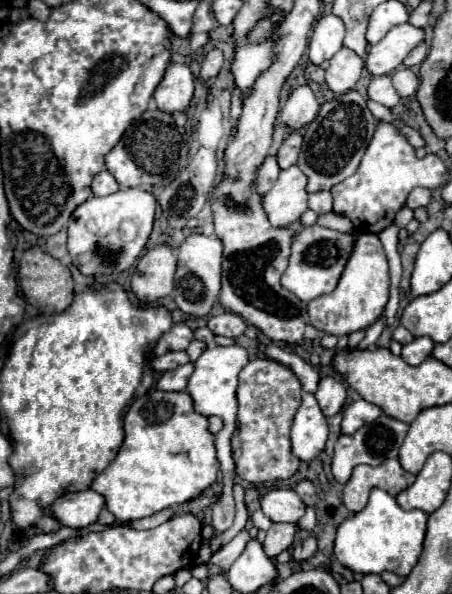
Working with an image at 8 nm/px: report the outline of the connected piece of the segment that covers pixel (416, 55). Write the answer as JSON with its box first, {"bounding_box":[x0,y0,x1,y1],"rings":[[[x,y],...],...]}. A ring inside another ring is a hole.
{"bounding_box":[404,43,428,67],"rings":[[[422,43],[420,47],[416,47],[406,59],[404,59],[404,65],[406,67],[412,67],[412,65],[420,65],[422,61],[424,61],[424,57],[426,57],[426,53],[428,53],[428,49],[426,49],[426,43]]]}

